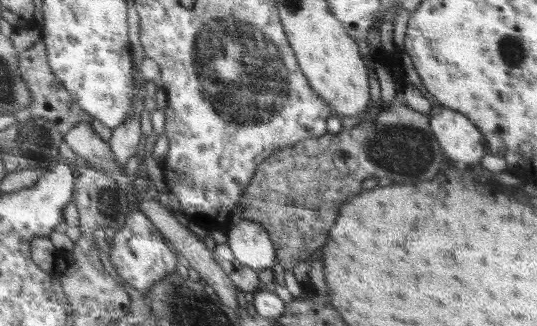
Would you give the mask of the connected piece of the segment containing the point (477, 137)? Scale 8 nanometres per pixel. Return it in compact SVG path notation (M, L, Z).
M432 106L430 126L449 161L473 169L487 155L486 137L466 116L445 106Z

